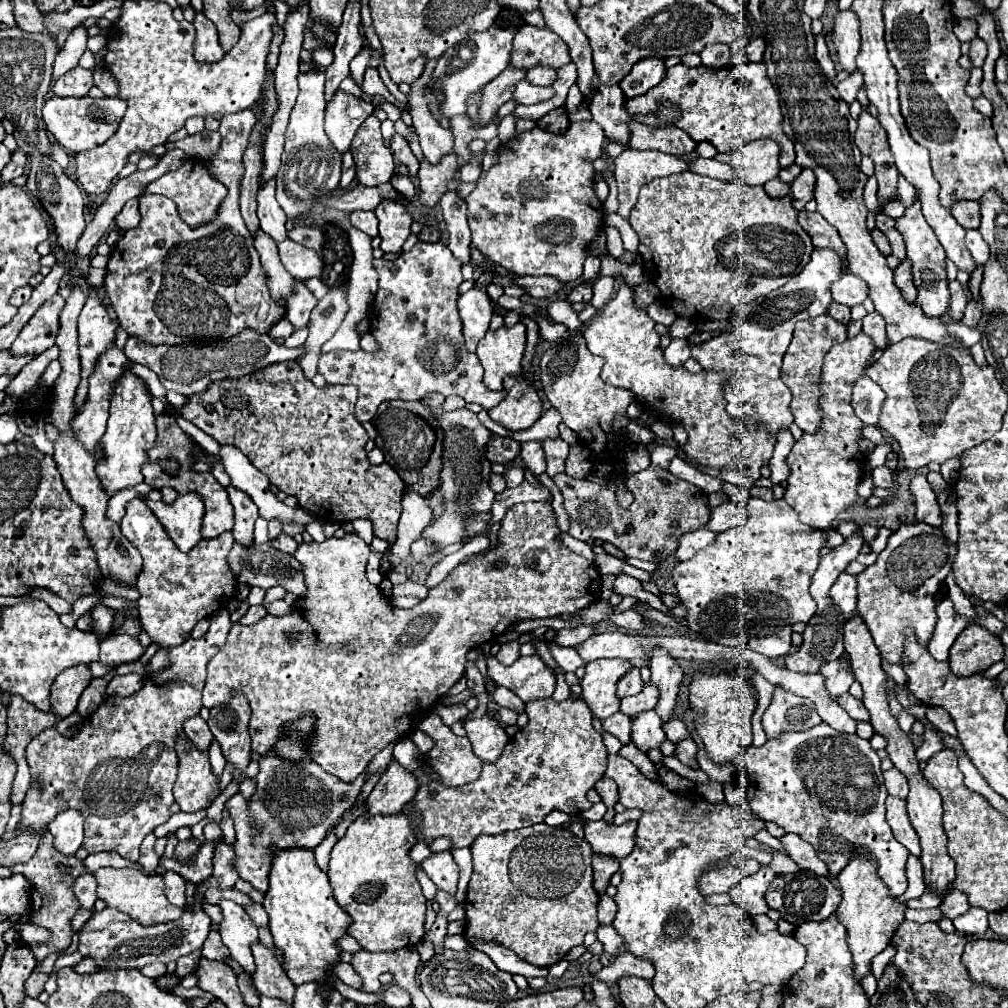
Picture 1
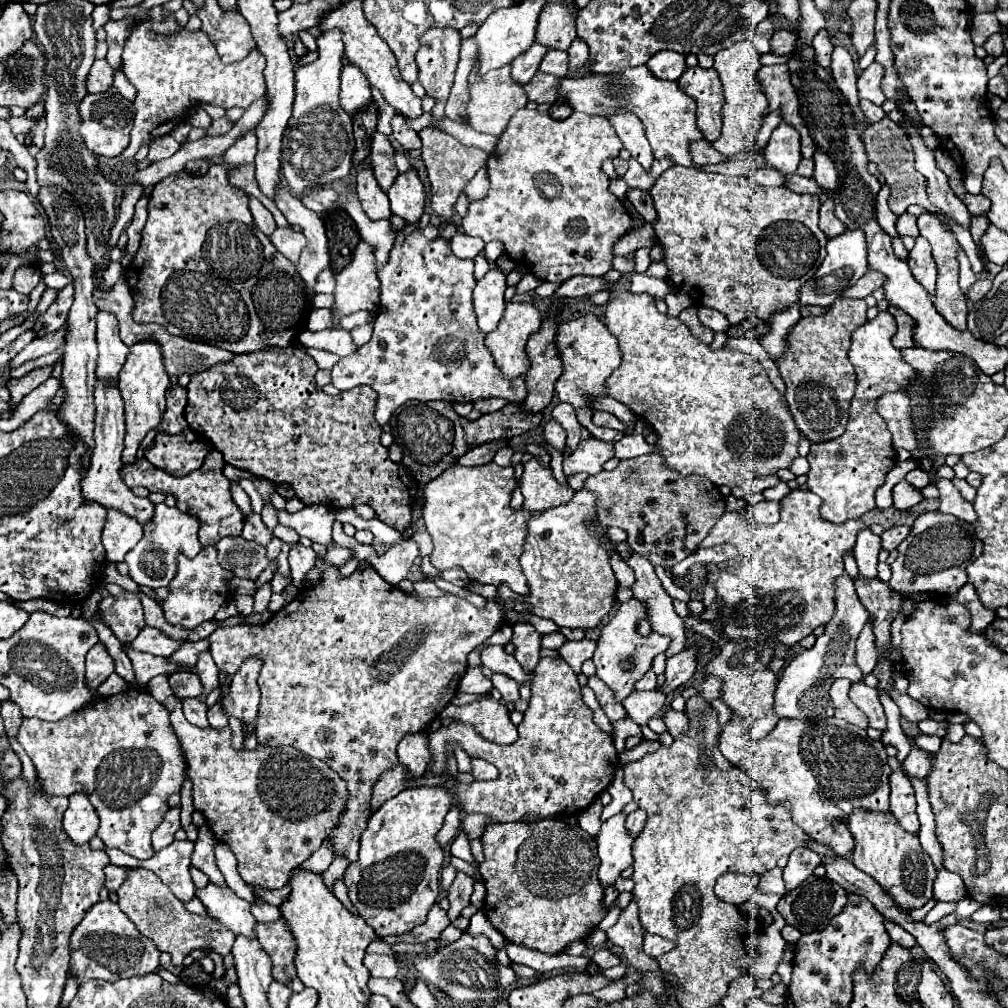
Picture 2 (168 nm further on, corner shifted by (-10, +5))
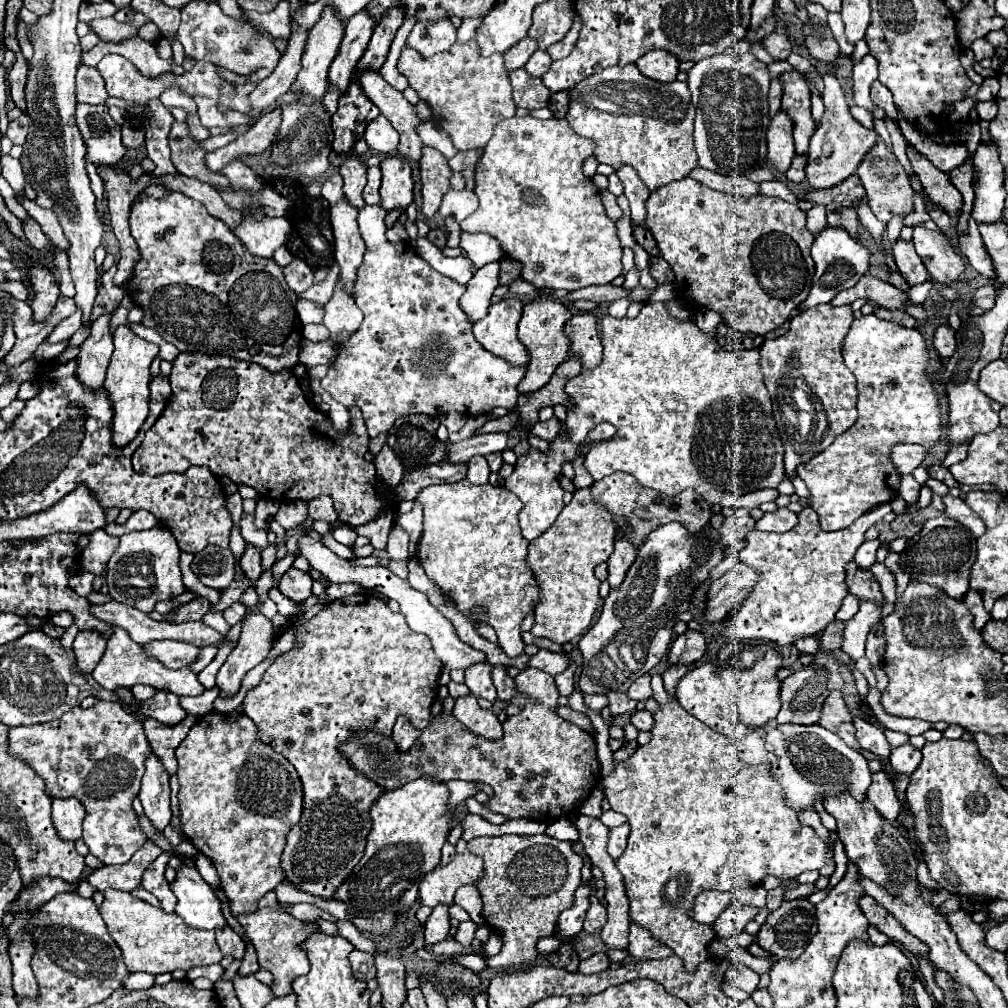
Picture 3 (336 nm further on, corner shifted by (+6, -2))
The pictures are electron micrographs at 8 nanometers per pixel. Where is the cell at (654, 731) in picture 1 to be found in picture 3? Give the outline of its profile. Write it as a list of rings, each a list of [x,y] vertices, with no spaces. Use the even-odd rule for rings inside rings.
[[[608,692],[608,708],[612,716],[626,714],[626,712],[636,712],[636,700],[630,700],[626,694],[620,692]]]

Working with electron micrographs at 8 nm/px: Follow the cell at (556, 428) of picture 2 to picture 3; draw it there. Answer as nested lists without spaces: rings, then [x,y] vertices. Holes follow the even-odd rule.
[[[552,418],[548,422],[538,422],[534,424],[534,428],[530,430],[532,436],[540,438],[540,440],[546,440],[546,442],[552,442],[556,436],[558,436],[558,430],[560,430],[560,420],[558,418]]]

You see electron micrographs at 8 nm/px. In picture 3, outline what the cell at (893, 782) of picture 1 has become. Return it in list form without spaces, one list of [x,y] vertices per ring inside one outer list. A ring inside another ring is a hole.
[[[902,744],[902,746],[894,748],[892,754],[890,754],[890,766],[898,774],[908,774],[910,776],[918,768],[920,760],[922,760],[920,750],[912,748],[910,744]]]

